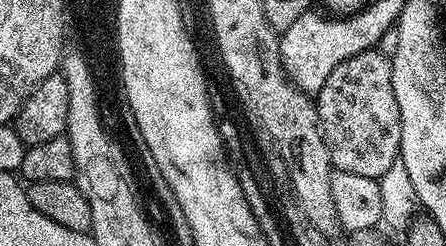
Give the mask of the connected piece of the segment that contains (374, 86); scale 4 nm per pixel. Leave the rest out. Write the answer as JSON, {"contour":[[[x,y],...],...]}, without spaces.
{"contour":[[[377,48],[365,49],[352,55],[352,59],[344,59],[344,63],[324,79],[324,87],[320,87],[316,95],[320,127],[331,166],[337,171],[352,171],[352,175],[368,175],[375,179],[382,177],[392,163],[399,161],[402,152],[400,107],[396,103],[396,91],[392,91],[390,57],[378,52]]]}

